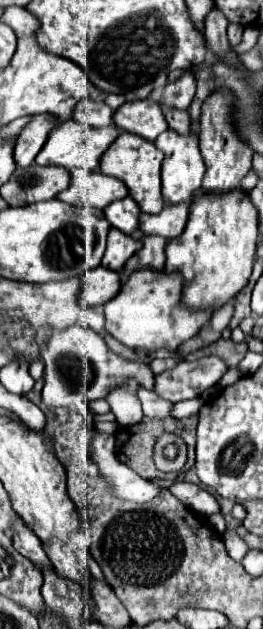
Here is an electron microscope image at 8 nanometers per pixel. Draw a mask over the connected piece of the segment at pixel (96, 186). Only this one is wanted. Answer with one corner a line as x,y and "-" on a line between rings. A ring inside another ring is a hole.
81,168
71,170
71,183
59,195
59,201
71,203
73,207
91,206
105,209
109,203
127,197
127,187
119,179
105,177
99,171
89,173

